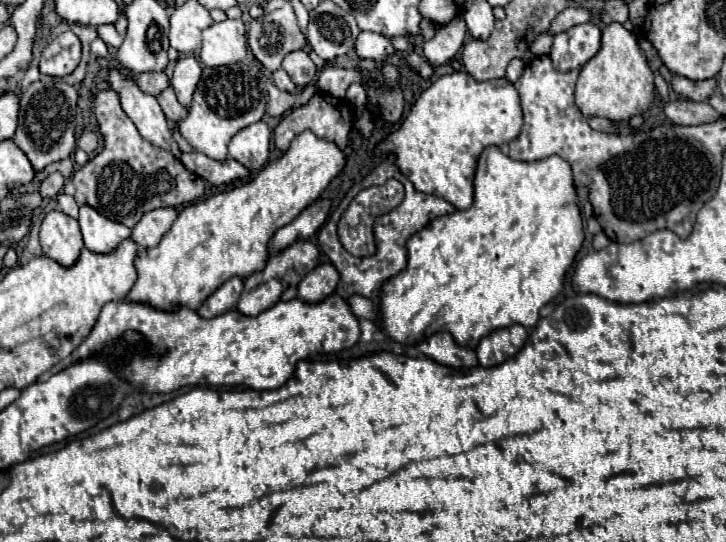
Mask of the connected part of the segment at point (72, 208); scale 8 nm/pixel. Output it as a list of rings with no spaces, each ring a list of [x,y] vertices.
[[[60,192],[56,200],[58,200],[58,208],[60,208],[64,214],[68,214],[68,216],[72,216],[72,218],[78,216],[78,204],[76,204],[74,196],[68,196],[68,194]]]

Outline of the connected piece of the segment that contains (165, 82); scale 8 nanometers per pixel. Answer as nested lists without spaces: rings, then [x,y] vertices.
[[[144,72],[136,76],[136,82],[144,92],[152,96],[158,96],[164,88],[170,86],[170,78],[166,76],[166,72]]]

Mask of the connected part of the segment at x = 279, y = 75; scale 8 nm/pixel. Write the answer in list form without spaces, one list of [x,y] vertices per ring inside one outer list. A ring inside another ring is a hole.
[[[278,68],[276,72],[272,72],[272,80],[274,80],[278,90],[296,92],[296,84],[290,80],[290,76],[288,76],[288,72],[284,72],[284,68]]]

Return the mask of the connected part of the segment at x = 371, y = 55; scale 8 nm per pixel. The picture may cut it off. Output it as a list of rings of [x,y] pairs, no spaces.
[[[360,32],[356,38],[356,44],[354,44],[354,50],[356,50],[358,58],[368,58],[374,62],[382,62],[394,52],[390,40],[382,34],[374,34],[374,32]]]

